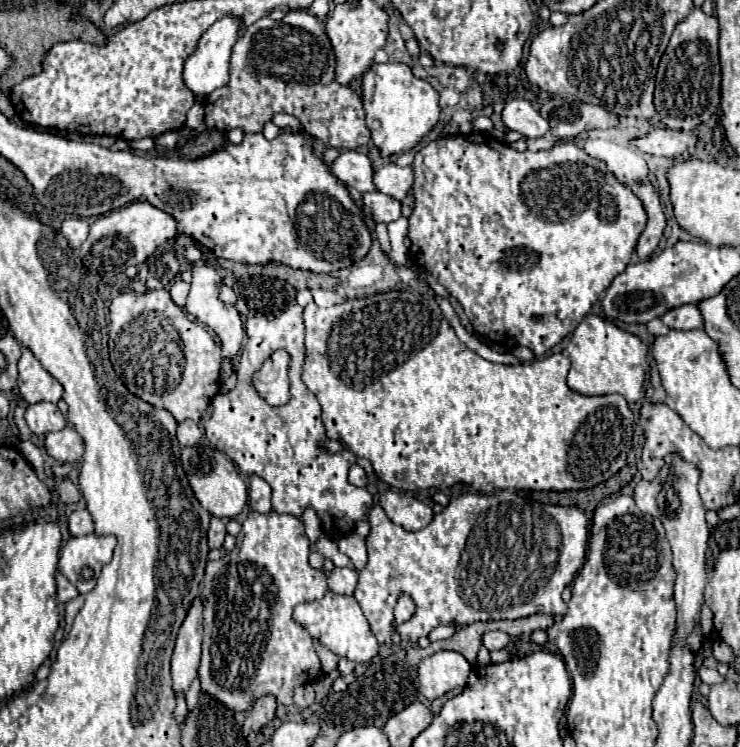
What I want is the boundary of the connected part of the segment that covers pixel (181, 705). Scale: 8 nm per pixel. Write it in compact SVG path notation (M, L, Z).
M179 694L176 697L176 708L174 711L174 716L180 727L182 726L182 724L184 722L184 718L185 718L186 714L187 714L187 704L186 704L185 695Z

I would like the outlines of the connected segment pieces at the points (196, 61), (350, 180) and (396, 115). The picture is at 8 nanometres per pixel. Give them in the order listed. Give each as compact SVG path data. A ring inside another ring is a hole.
M224 16L218 22L214 22L204 36L198 42L196 54L192 54L192 58L188 58L186 66L184 66L184 82L186 86L194 92L194 96L198 100L204 100L212 90L224 86L228 82L228 68L230 68L230 56L232 56L232 48L238 42L238 38L242 36L242 22L240 18L234 16Z
M358 150L342 152L332 162L330 170L346 186L352 186L360 192L376 192L374 166L372 166L372 160L364 152L358 152Z
M400 62L374 64L374 90L372 98L366 100L366 80L362 88L366 122L372 132L372 142L382 152L382 156L392 156L412 150L436 124L440 118L438 92L428 80L420 80L412 74L410 66Z

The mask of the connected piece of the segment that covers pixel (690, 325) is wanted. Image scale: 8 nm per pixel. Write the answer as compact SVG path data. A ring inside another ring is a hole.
M680 306L664 314L662 322L672 330L696 330L704 328L704 318L696 306Z

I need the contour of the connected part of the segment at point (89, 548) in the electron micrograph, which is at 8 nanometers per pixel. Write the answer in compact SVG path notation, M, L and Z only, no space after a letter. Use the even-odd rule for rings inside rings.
M86 534L70 538L60 550L58 568L82 594L88 594L96 586L102 566L110 562L114 546L114 536Z

